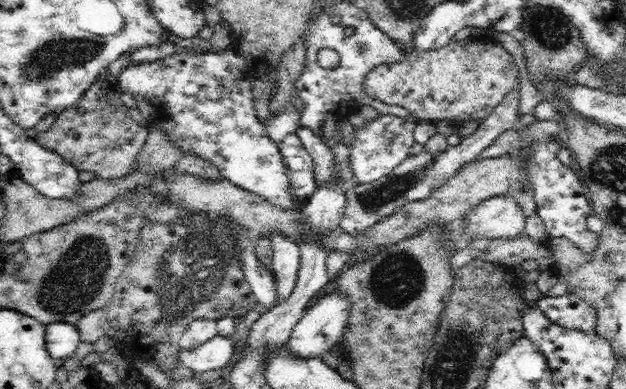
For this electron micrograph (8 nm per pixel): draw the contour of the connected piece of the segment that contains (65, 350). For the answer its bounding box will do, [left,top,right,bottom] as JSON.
[46,322,81,358]

